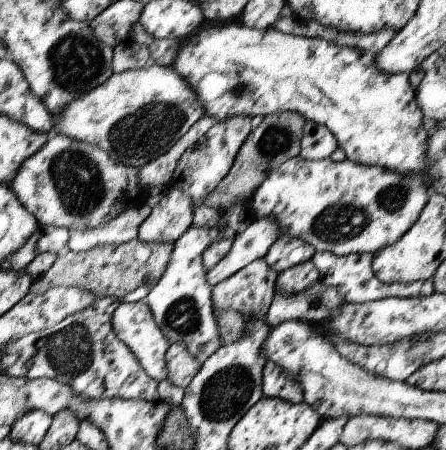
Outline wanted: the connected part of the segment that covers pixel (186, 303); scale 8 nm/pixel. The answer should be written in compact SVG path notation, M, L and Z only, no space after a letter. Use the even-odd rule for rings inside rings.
M251 198L230 205L221 212L218 228L189 226L172 244L166 270L145 295L143 301L150 309L159 331L169 343L184 343L189 355L201 365L220 345L215 313L212 309L210 283L206 280L206 270L201 258L203 250L219 238L231 238L239 235L257 219L253 211Z

